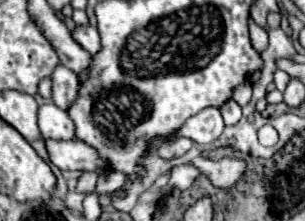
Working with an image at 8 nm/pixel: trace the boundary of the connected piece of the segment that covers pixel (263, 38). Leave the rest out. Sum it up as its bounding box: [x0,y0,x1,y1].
[248,17,268,51]

